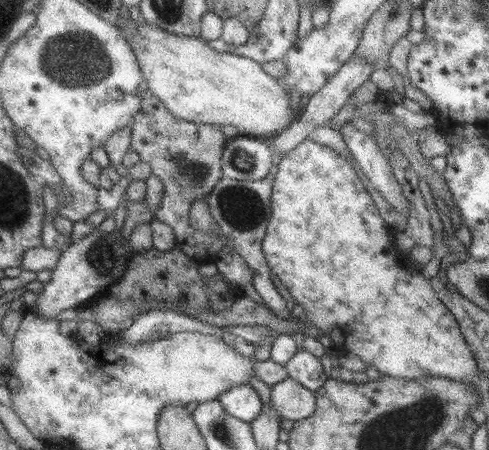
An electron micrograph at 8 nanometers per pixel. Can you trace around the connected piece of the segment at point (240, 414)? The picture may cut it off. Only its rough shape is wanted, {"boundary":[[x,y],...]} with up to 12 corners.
{"boundary":[[250,384],[217,397],[224,411],[249,424],[262,410]]}

